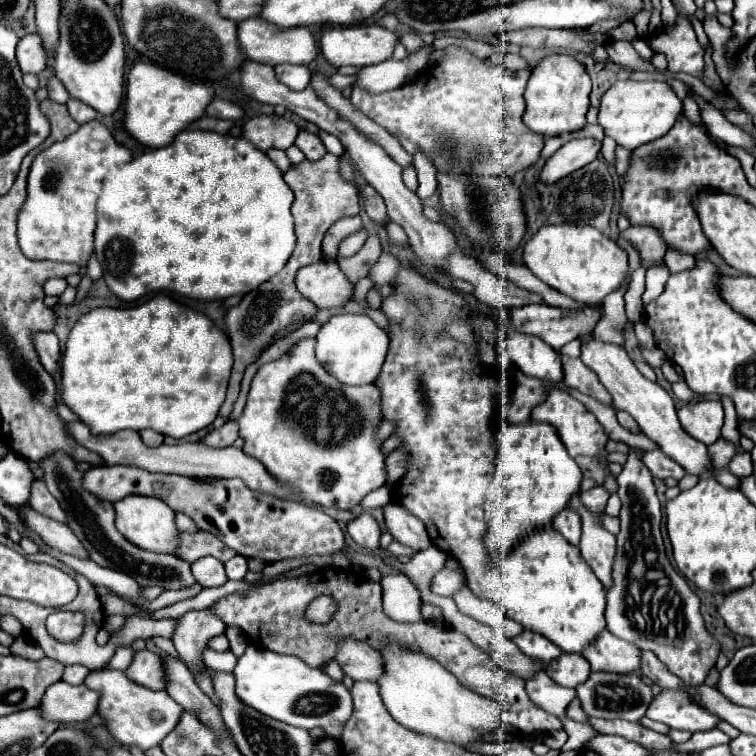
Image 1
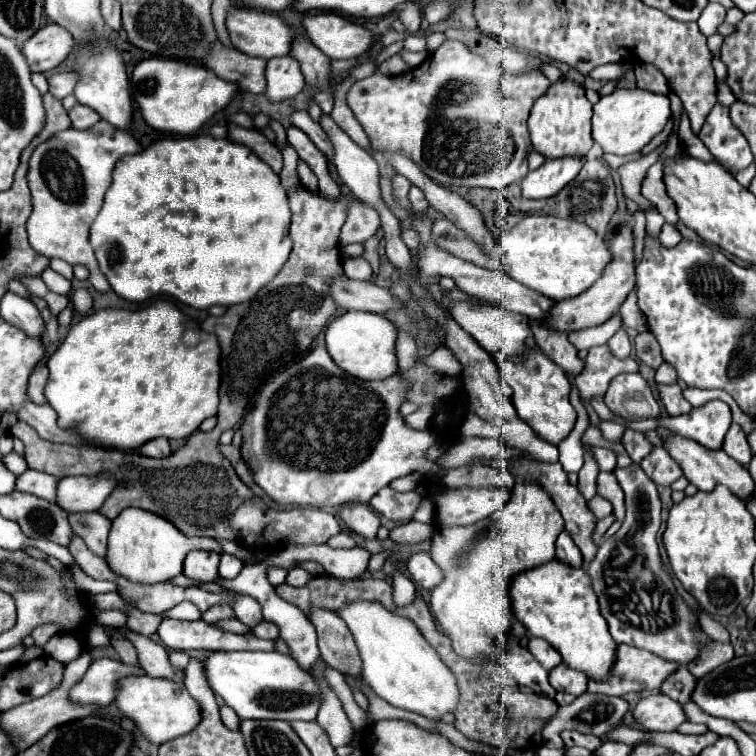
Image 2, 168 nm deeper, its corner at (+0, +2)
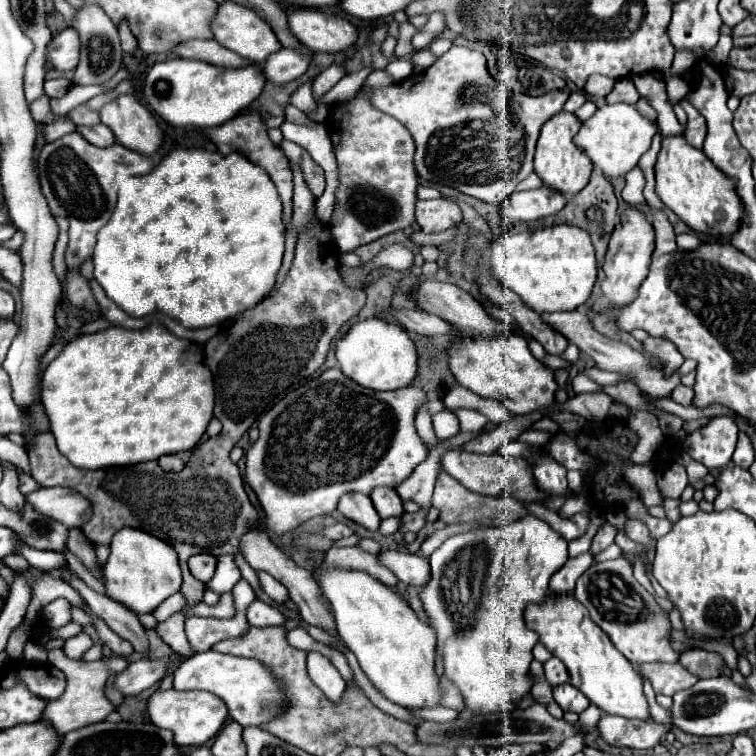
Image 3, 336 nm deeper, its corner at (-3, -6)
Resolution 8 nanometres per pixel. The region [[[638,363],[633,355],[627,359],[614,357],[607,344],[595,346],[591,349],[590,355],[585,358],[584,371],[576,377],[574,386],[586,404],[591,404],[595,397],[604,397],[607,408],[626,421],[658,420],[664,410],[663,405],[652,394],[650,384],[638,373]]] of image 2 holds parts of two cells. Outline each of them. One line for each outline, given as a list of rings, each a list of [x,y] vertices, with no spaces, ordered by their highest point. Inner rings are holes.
[[[607,344],[595,346],[585,358],[585,368],[574,380],[580,398],[591,404],[595,397],[604,397],[612,378],[620,373],[638,373],[639,361],[632,355],[618,359],[610,352]]]
[[[620,373],[612,378],[604,403],[616,416],[632,421],[660,418],[663,405],[639,373]]]

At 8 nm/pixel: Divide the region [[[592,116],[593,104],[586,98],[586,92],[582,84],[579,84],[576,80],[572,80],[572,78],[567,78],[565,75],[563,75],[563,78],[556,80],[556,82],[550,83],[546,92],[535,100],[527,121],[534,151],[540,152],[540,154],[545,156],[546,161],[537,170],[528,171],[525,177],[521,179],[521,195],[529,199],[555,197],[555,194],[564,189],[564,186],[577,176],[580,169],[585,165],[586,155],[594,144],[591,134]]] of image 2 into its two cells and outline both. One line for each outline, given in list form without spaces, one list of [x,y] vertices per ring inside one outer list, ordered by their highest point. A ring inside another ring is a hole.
[[[567,78],[551,82],[544,94],[535,100],[527,125],[535,152],[540,152],[547,160],[564,157],[587,158],[594,144],[591,134],[593,104],[586,98],[582,84]]]
[[[564,157],[547,160],[534,171],[528,171],[521,179],[521,195],[529,199],[555,197],[580,172],[585,165],[580,157]]]

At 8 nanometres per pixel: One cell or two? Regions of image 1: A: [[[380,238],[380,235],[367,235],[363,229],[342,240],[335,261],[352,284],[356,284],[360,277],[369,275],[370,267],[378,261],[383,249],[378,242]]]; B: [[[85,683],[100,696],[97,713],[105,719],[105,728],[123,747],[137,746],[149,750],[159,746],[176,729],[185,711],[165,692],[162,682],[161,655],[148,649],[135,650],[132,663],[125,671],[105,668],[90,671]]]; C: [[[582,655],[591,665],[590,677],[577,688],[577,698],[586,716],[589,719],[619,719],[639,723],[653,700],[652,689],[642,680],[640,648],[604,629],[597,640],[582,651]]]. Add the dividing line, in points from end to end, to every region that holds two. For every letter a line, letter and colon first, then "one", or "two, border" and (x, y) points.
A: two, border (369, 235), (356, 253), (338, 258)
B: two, border (125, 671), (124, 673), (137, 683), (146, 687), (164, 690)
C: two, border (591, 672), (610, 671), (617, 674), (635, 674), (641, 678)

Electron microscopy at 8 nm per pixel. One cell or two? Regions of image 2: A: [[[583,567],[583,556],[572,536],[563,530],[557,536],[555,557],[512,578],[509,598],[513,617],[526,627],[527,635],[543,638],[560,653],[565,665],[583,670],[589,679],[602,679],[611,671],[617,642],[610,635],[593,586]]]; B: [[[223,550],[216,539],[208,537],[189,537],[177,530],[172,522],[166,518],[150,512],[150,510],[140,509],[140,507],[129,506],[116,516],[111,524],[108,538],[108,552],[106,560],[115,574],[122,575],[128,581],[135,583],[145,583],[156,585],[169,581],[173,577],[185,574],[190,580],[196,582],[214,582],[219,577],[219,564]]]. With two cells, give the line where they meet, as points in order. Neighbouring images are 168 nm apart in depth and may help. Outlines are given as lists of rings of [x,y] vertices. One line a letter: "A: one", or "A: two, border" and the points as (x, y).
A: two, border (554, 557), (566, 561), (570, 565), (582, 567)
B: two, border (220, 554), (213, 550), (194, 549), (185, 556), (182, 562), (183, 572)

